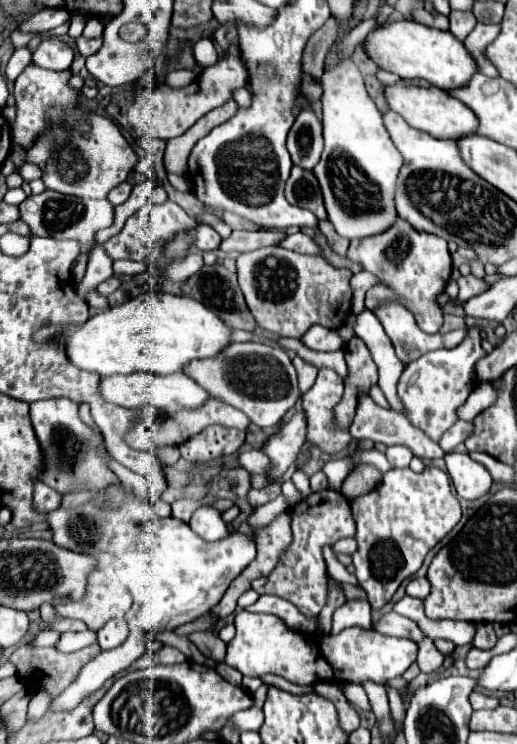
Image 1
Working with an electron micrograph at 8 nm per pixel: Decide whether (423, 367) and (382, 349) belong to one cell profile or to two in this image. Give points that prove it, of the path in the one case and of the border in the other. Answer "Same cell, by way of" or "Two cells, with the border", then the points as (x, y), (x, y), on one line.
Two cells, with the border (405, 365), (397, 385), (397, 393), (407, 410), (406, 416)

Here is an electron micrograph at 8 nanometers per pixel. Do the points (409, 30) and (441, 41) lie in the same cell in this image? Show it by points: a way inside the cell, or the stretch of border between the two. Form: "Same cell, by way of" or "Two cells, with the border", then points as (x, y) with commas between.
Same cell, by way of (425, 36)

